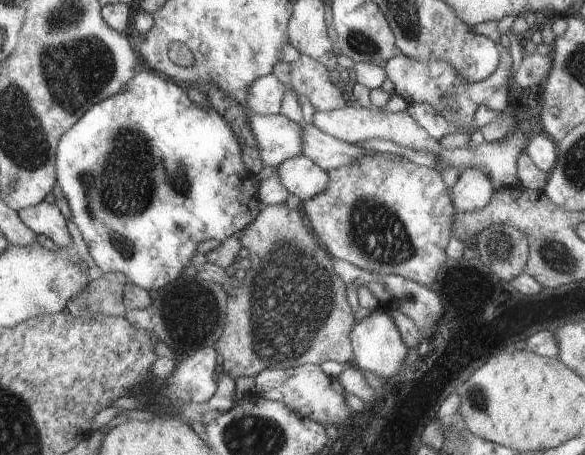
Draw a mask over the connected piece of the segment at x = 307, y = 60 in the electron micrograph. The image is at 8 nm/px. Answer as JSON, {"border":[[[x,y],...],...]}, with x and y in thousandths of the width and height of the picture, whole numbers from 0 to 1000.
{"border":[[[515,121],[499,141],[492,191],[513,209],[523,209],[544,244],[571,244],[598,231],[588,218],[588,198],[564,176],[566,158],[538,127]]]}

